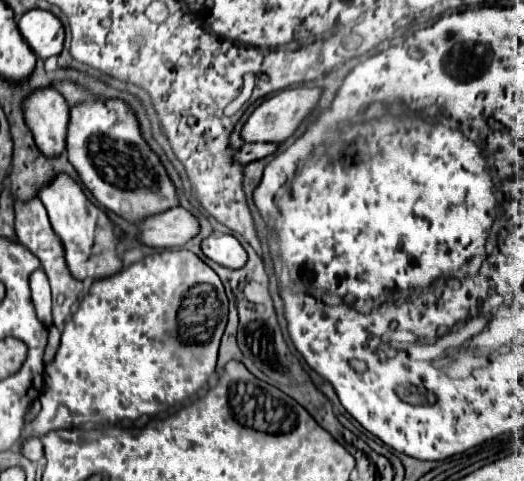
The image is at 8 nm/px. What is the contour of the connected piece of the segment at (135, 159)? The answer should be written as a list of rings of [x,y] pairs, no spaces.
[[[123,100],[79,102],[69,110],[69,132],[65,138],[67,158],[79,172],[83,184],[93,192],[99,204],[113,210],[127,222],[141,222],[179,206],[177,188],[171,182],[159,156],[145,142],[139,120]]]

